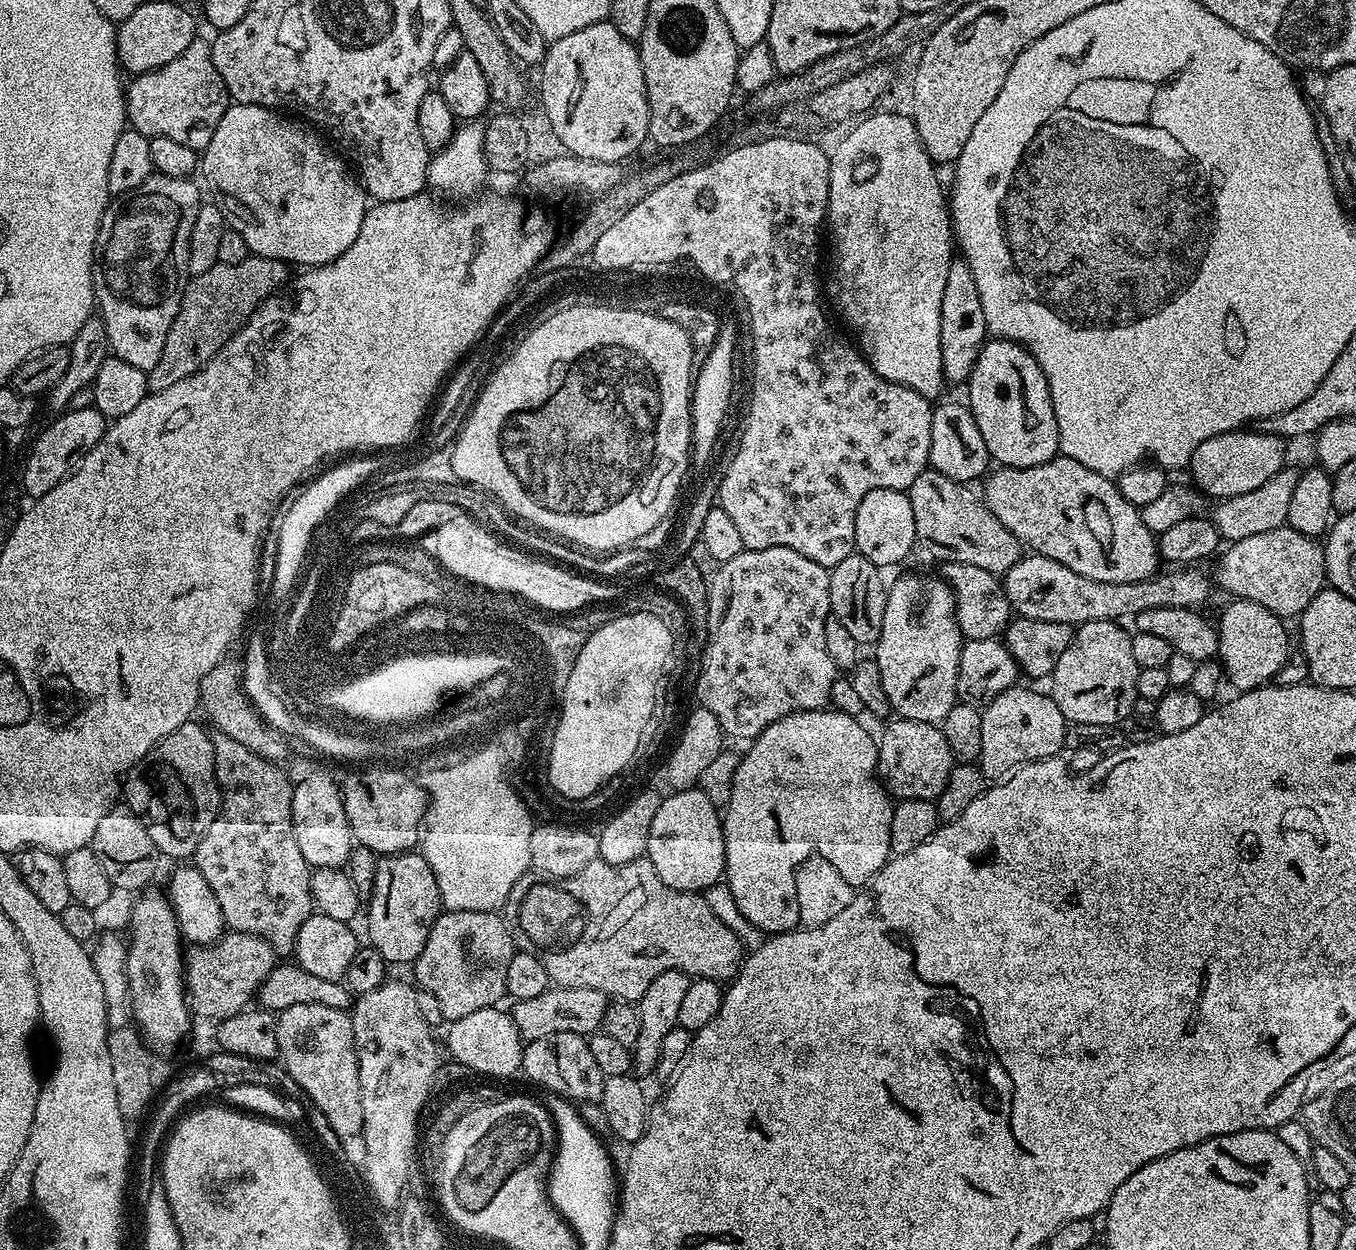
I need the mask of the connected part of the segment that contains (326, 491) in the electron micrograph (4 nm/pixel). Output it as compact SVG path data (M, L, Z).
M365 455L348 458L348 466L336 470L330 474L324 470L319 473L314 479L311 479L300 491L302 491L292 502L287 505L288 510L284 516L281 515L279 524L281 525L280 536L280 558L274 568L274 590L272 590L272 600L268 606L268 612L274 617L285 613L286 597L292 580L294 580L294 572L302 560L304 554L304 546L308 542L308 532L312 530L312 526L324 516L324 512L354 484L358 484L362 478L367 478L371 481L379 472L377 472L380 464L377 455Z

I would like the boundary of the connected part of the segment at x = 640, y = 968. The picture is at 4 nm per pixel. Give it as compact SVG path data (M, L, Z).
M598 858L582 870L578 870L578 874L540 883L544 884L536 884L533 888L528 889L524 889L523 883L516 884L510 898L504 904L502 915L504 921L508 923L513 945L519 951L533 952L542 962L542 966L546 966L549 981L557 988L602 990L602 994L606 994L609 998L615 998L617 1001L638 1002L642 998L642 994L646 994L646 986L650 986L650 982L654 982L654 978L658 978L658 974L666 974L666 970L685 972L686 975L697 980L718 980L721 982L731 981L732 977L740 971L742 945L734 934L734 930L730 930L730 926L723 924L714 914L714 910L710 910L710 906L706 906L701 893L683 892L666 886L666 882L662 882L662 878L658 878L658 870L654 870L654 866L647 858L625 864L608 864L605 860Z

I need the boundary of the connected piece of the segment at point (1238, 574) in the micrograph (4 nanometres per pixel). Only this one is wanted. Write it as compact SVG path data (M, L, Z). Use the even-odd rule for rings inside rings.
M1285 526L1231 541L1227 547L1215 561L1217 582L1229 592L1229 597L1258 602L1275 616L1299 617L1326 586L1324 545L1317 537L1298 534L1298 530Z

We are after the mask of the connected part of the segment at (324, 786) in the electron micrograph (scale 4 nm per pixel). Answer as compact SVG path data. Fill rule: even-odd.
M312 772L295 781L292 790L292 825L298 850L313 869L344 868L354 847L350 822L344 809L341 785L324 772Z

